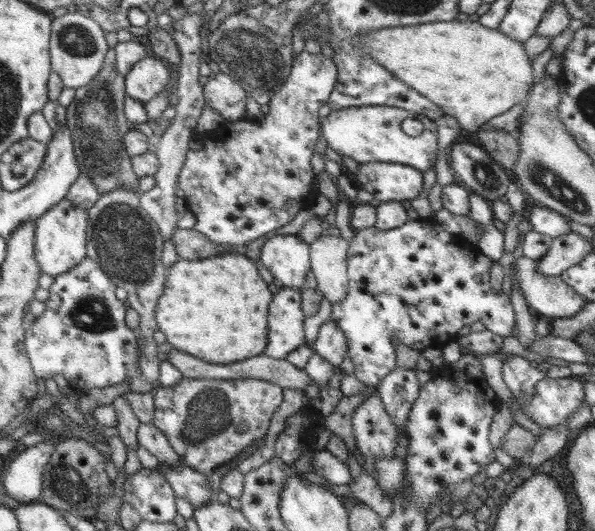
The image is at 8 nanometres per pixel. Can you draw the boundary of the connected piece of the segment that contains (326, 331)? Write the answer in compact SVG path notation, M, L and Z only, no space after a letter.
M326 321L321 325L313 348L315 354L319 354L335 369L339 369L339 365L348 354L346 335L339 331L339 327L333 321Z

